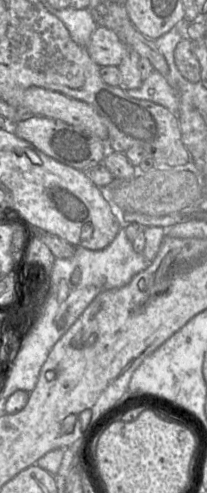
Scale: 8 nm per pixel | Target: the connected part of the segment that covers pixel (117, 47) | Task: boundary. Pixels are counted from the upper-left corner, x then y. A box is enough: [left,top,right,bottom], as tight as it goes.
[86,27,125,66]

